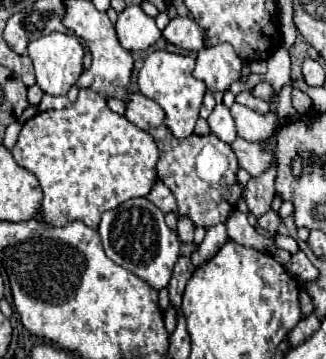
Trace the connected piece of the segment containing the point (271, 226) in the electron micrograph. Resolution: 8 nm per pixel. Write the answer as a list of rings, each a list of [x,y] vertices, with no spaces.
[[[269,210],[269,212],[265,212],[265,214],[257,220],[257,226],[259,226],[261,230],[265,230],[267,234],[277,234],[277,230],[281,228],[281,220],[279,220],[279,216],[277,216],[275,210]]]

